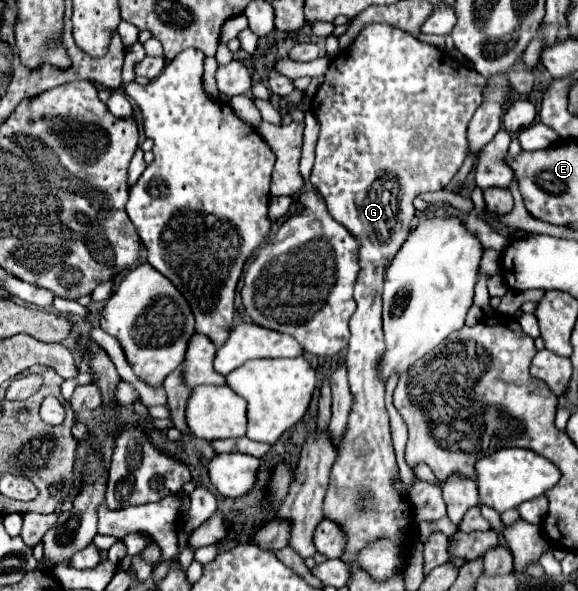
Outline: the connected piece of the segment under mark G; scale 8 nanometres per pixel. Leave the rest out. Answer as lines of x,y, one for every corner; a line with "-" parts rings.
388,24
366,26
354,44
340,52
328,66
324,82
312,98
312,112
320,122
320,138
316,144
316,160
310,182
324,196
330,214
344,224
356,238
360,238
360,274
354,286
354,300
358,304
350,320
350,346
346,352
346,372
354,404
348,418
348,436
340,446
332,466
330,486
324,498
324,518
334,520
348,534
348,544
342,560
354,560
356,552
370,540
404,538
410,542
414,536
410,504
394,490
392,482
398,472
396,456
390,438
388,412
384,408
384,378
380,376
380,360
384,356
382,332
382,296
384,264
394,258
410,232
410,220
416,216
412,200
420,192
434,192
446,184
460,170
468,156
466,130
476,108
482,104
482,90
486,78
474,68
454,60
448,52
424,44
414,36
392,28

